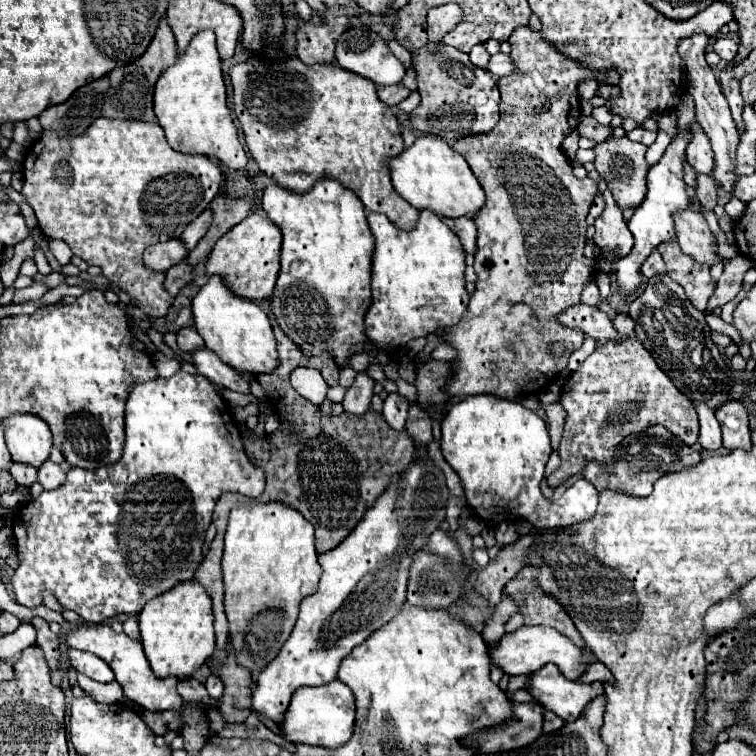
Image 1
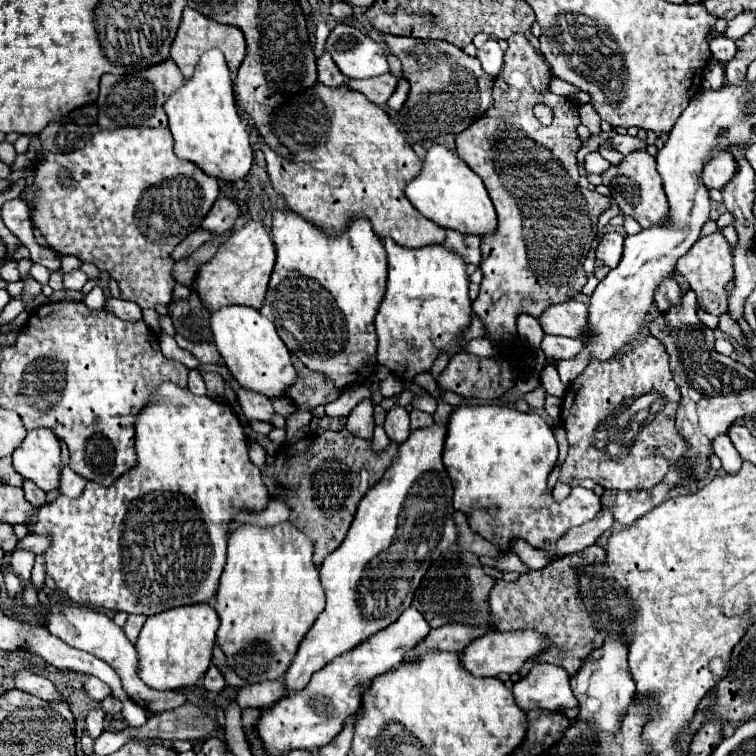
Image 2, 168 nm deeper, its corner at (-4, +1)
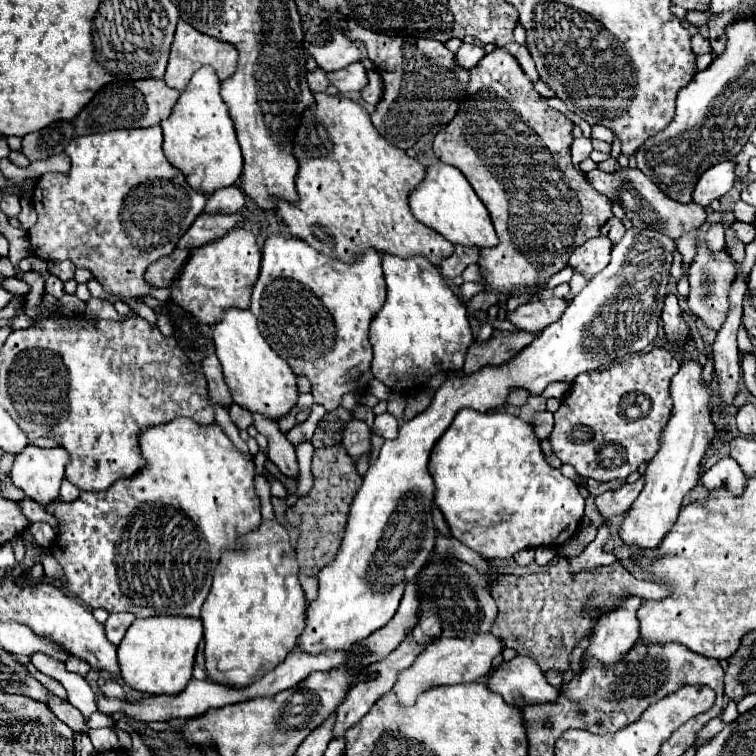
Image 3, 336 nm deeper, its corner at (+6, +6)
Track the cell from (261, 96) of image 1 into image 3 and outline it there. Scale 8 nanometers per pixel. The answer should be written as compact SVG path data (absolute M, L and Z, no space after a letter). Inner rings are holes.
M315 94L315 104L303 114L295 134L293 154L299 160L299 202L277 204L293 238L349 264L369 248L399 258L423 256L433 266L453 254L453 244L417 222L409 208L409 194L423 182L425 168L403 150L389 146L373 130L371 116L359 102Z

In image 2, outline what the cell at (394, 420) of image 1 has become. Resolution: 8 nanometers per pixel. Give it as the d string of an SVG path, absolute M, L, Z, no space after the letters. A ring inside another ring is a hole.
M395 403L389 411L387 411L387 419L385 419L385 431L389 435L389 439L403 443L411 429L409 429L409 413L405 411L405 407L401 407L399 403Z

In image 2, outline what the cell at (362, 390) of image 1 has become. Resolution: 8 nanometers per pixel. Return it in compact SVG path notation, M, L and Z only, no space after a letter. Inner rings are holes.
M363 399L347 417L347 425L345 425L353 435L363 437L363 439L371 439L373 437L373 427L375 427L375 419L373 419L373 403L371 399Z

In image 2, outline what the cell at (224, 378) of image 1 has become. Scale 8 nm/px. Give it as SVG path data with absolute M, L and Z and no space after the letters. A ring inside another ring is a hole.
M239 387L237 389L237 399L239 399L239 405L245 413L247 419L259 419L259 421L271 421L271 415L275 413L269 399L261 393L255 393L255 391L249 391L245 387Z

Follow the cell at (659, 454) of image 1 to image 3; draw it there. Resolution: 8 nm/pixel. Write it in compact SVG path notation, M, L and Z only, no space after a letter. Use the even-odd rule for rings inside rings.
M601 526L597 530L597 538L579 556L571 558L569 572L571 574L579 574L579 572L585 572L585 570L591 570L591 568L609 564L611 560L607 560L607 552L603 552L603 546L605 546L607 538L609 538L609 528L607 526Z

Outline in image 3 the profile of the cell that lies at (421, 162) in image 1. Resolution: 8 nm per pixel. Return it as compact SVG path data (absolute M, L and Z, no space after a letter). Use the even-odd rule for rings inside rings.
M435 162L433 166L429 166L425 182L411 194L409 204L411 204L413 216L421 224L433 228L451 244L461 244L461 246L469 246L469 248L477 246L479 250L493 248L499 244L499 238L495 234L495 228L491 224L485 204L479 200L479 196L467 182L467 178L449 164Z

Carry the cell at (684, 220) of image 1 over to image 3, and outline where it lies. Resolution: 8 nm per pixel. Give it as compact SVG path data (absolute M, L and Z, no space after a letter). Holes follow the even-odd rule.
M703 242L697 246L697 256L689 268L689 296L687 304L691 314L703 320L703 324L715 332L721 330L727 314L729 314L729 288L737 280L737 266L725 252L709 252L707 244Z

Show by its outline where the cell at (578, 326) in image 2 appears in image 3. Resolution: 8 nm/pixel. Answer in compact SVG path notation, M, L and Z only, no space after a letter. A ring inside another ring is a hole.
M561 298L533 300L529 304L521 304L513 312L507 312L507 320L519 330L539 334L549 324L557 322L561 318L561 314L565 312L565 308L567 308L567 302Z

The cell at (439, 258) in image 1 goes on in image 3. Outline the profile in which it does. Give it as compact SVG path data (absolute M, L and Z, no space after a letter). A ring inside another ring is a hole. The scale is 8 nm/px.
M391 254L383 256L383 272L387 282L387 300L385 306L377 312L371 322L369 340L373 346L373 362L371 372L373 376L383 382L393 392L423 386L429 378L437 374L459 372L463 368L463 360L467 348L473 344L473 334L469 328L469 314L463 302L445 286L441 272L421 256L415 258L397 258Z

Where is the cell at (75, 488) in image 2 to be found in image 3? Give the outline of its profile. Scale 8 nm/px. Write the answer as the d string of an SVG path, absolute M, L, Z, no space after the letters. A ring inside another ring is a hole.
M67 478L63 480L63 484L61 484L61 500L63 502L73 502L73 500L77 500L79 498L79 490L77 490L77 486L73 486Z

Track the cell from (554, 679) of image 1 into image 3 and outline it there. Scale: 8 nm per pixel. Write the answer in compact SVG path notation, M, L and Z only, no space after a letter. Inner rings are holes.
M515 656L509 662L503 662L497 670L491 672L487 680L487 688L517 708L525 708L529 704L553 702L557 698L557 688L547 684L545 674L539 666L525 656Z

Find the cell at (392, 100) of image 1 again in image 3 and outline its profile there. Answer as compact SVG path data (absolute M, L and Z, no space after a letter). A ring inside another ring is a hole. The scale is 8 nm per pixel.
M355 62L355 64L349 64L341 70L335 70L335 72L329 72L327 74L327 80L339 90L339 92L359 92L365 88L367 84L367 74L365 74L365 68L361 62Z

